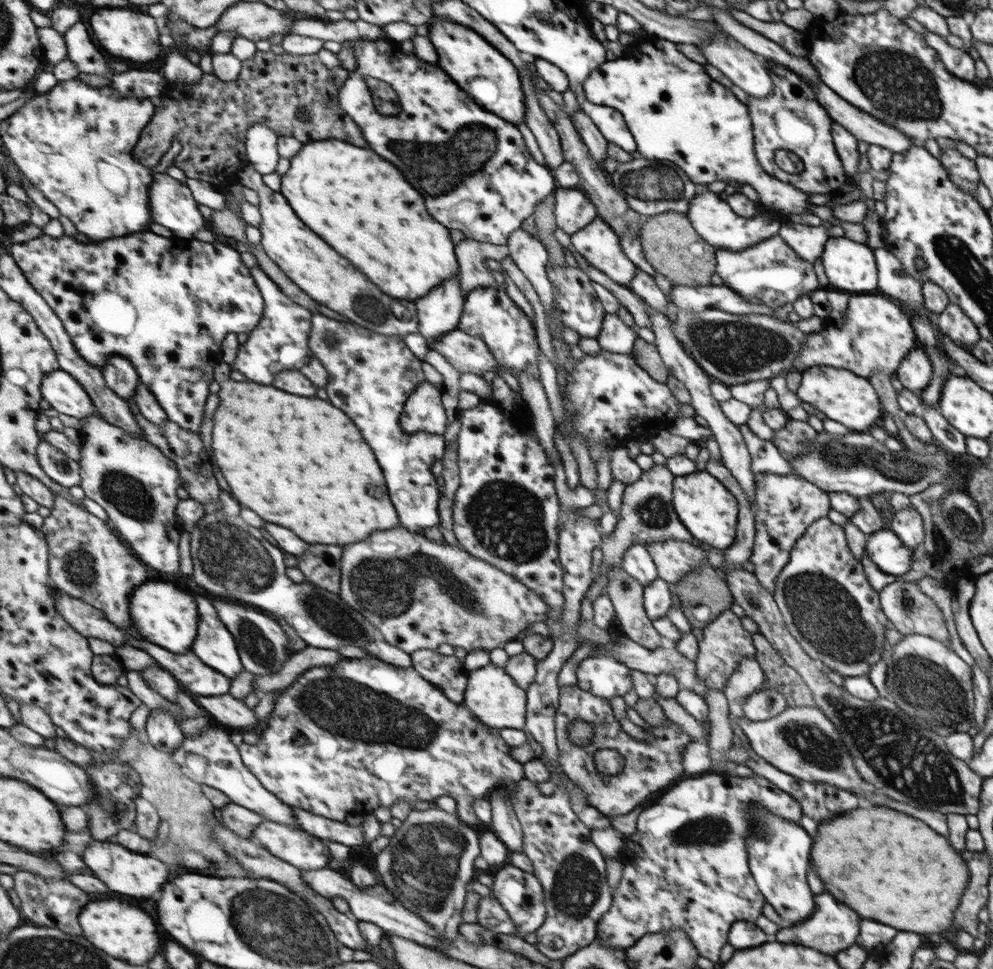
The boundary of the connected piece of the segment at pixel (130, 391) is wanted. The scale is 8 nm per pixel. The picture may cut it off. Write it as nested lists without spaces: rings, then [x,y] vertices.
[[[114,355],[108,362],[103,370],[108,384],[126,401],[135,400],[143,382],[136,365],[122,355]]]

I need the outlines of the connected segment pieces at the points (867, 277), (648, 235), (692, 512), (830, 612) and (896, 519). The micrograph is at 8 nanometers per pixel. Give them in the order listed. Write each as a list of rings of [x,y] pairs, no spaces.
[[[844,236],[829,237],[821,262],[830,288],[844,292],[868,292],[876,286],[877,262],[870,246]]]
[[[673,211],[649,216],[643,220],[640,233],[646,261],[657,274],[665,276],[673,286],[710,285],[710,276],[714,274],[716,268],[716,258],[714,258],[716,250],[696,231],[688,216]]]
[[[708,469],[695,473],[676,476],[673,481],[672,504],[682,524],[688,528],[696,540],[712,548],[726,550],[733,546],[737,538],[737,525],[740,519],[740,504],[734,492],[719,481],[715,473]]]
[[[828,517],[814,521],[794,543],[790,560],[776,576],[776,587],[772,593],[789,632],[800,642],[806,655],[816,662],[824,662],[824,666],[842,677],[854,677],[867,675],[882,659],[887,633],[893,625],[881,608],[880,593],[868,583],[861,560],[854,557],[845,528]]]
[[[906,507],[899,511],[895,511],[890,529],[893,530],[902,539],[902,543],[906,547],[914,550],[918,544],[924,542],[924,524],[922,524],[922,516],[912,509]]]

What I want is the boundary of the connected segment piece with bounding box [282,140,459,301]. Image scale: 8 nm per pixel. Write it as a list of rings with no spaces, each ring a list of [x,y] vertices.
[[[344,140],[318,141],[318,144],[306,145],[292,159],[292,164],[292,169],[283,175],[282,192],[290,196],[290,204],[294,204],[298,216],[302,216],[324,240],[330,240],[338,252],[354,260],[374,284],[382,284],[390,296],[415,301],[459,273],[454,244],[450,242],[450,228],[430,218],[424,208],[424,198],[406,182],[396,166],[382,160],[376,152]]]

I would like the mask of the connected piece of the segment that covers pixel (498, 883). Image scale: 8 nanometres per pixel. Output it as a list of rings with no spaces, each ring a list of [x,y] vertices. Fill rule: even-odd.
[[[509,864],[504,865],[502,869],[496,872],[493,883],[494,885],[491,887],[492,896],[498,899],[498,902],[510,915],[510,919],[514,920],[516,936],[525,938],[528,933],[536,932],[544,924],[546,918],[544,902],[546,900],[539,878],[530,874],[530,872],[526,872],[525,869],[516,868],[516,866]]]

